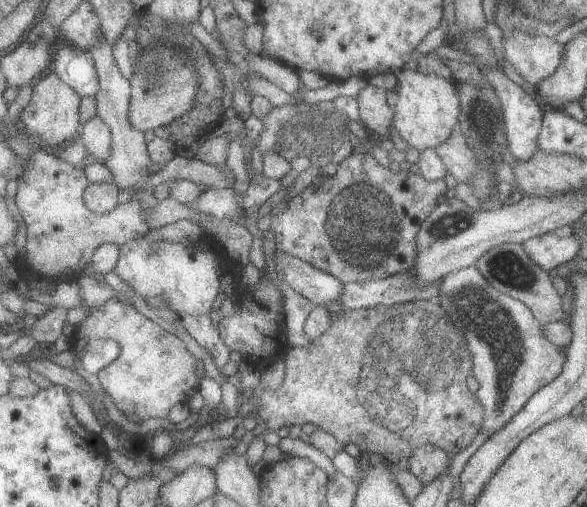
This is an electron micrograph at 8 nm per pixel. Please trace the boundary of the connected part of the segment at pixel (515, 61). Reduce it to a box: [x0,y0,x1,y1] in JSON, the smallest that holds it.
[502,31,564,87]

